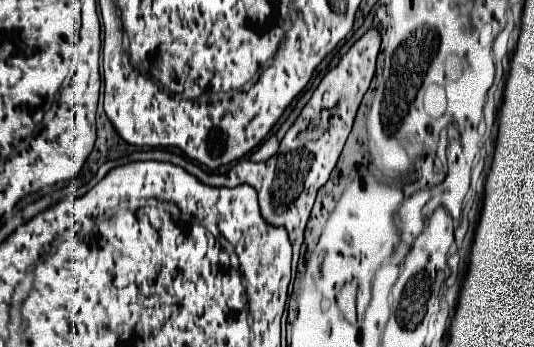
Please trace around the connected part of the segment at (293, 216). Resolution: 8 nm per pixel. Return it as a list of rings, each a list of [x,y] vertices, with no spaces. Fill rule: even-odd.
[[[371,29],[367,31],[349,51],[347,55],[339,61],[339,65],[327,71],[319,87],[313,92],[309,102],[301,111],[299,119],[295,125],[285,133],[279,151],[263,161],[263,163],[253,163],[249,159],[237,161],[229,173],[225,175],[213,175],[203,171],[197,163],[169,153],[161,149],[147,149],[145,151],[145,161],[165,161],[165,163],[175,163],[183,167],[187,173],[195,175],[203,185],[211,187],[237,187],[237,185],[251,185],[257,191],[259,205],[261,205],[261,215],[269,225],[273,227],[285,227],[289,233],[289,241],[293,247],[293,257],[297,263],[299,249],[303,245],[303,231],[315,201],[315,195],[319,187],[323,187],[343,151],[343,145],[347,141],[347,135],[351,133],[351,125],[357,113],[357,107],[369,89],[369,83],[373,79],[376,71],[376,61],[381,45],[381,35],[379,31]],[[323,109],[329,109],[331,113],[320,113]]]

